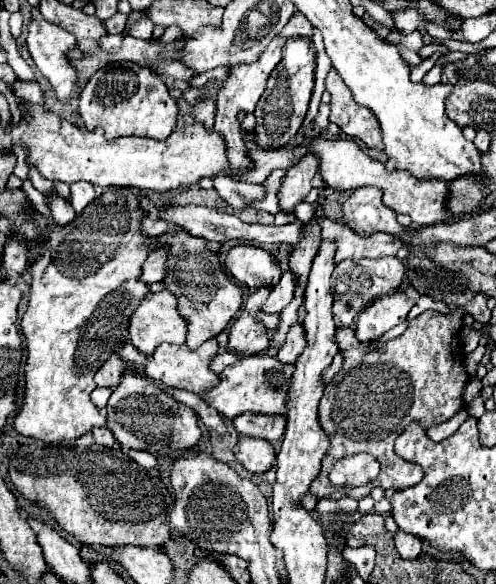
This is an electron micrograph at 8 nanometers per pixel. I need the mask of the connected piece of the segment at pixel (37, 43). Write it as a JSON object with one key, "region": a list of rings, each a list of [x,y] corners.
{"region":[[[38,16],[38,18],[30,18],[30,22],[28,22],[26,46],[28,46],[28,52],[30,52],[32,60],[34,60],[34,64],[40,68],[40,72],[50,80],[52,88],[56,90],[58,100],[68,102],[72,96],[76,96],[76,90],[78,90],[76,70],[68,64],[68,58],[66,58],[66,50],[76,46],[74,34],[70,34],[70,32],[62,30],[60,26],[54,26],[52,22],[48,22],[42,16]]]}

